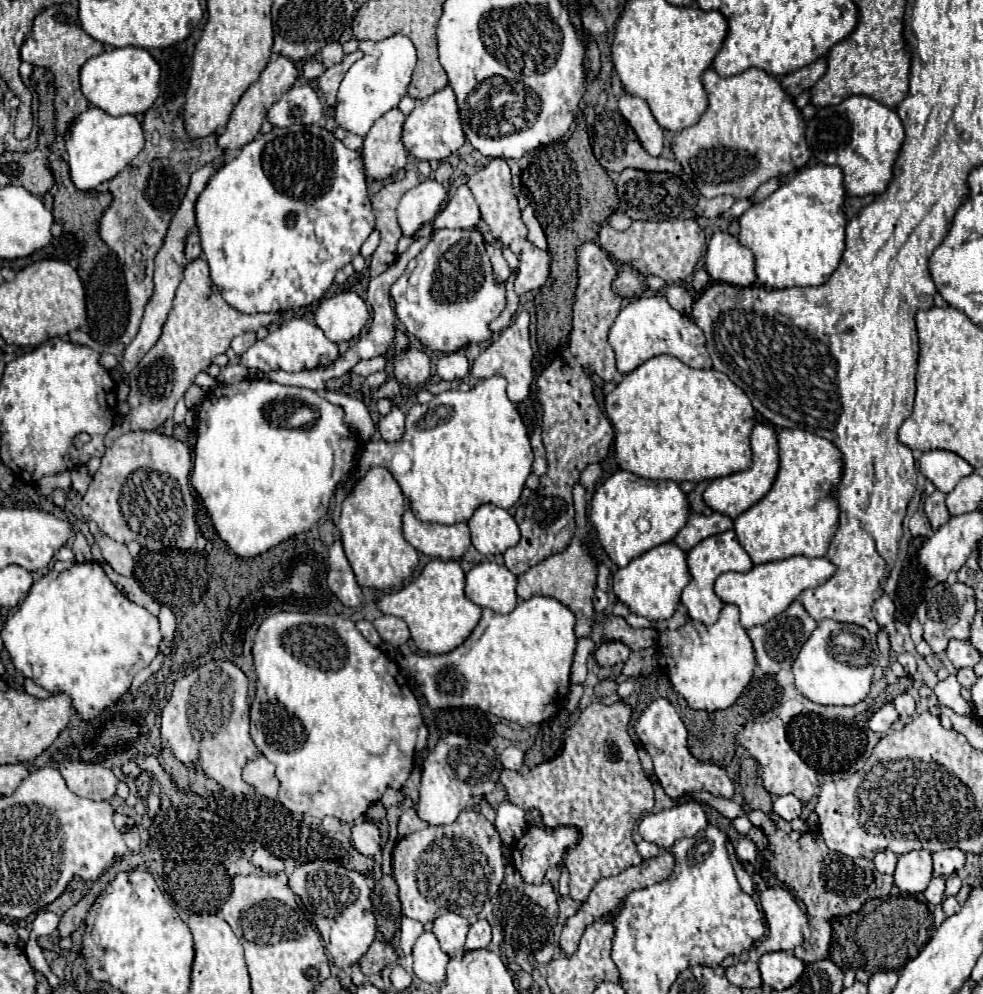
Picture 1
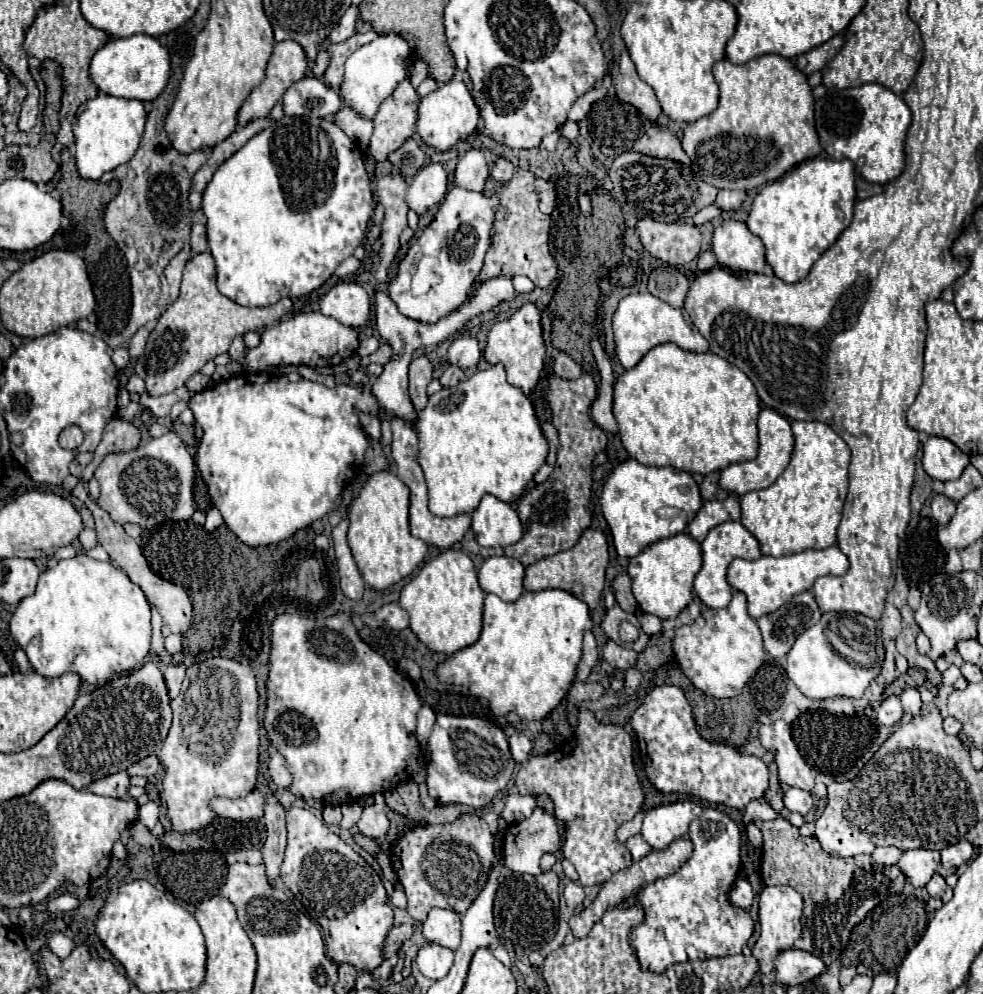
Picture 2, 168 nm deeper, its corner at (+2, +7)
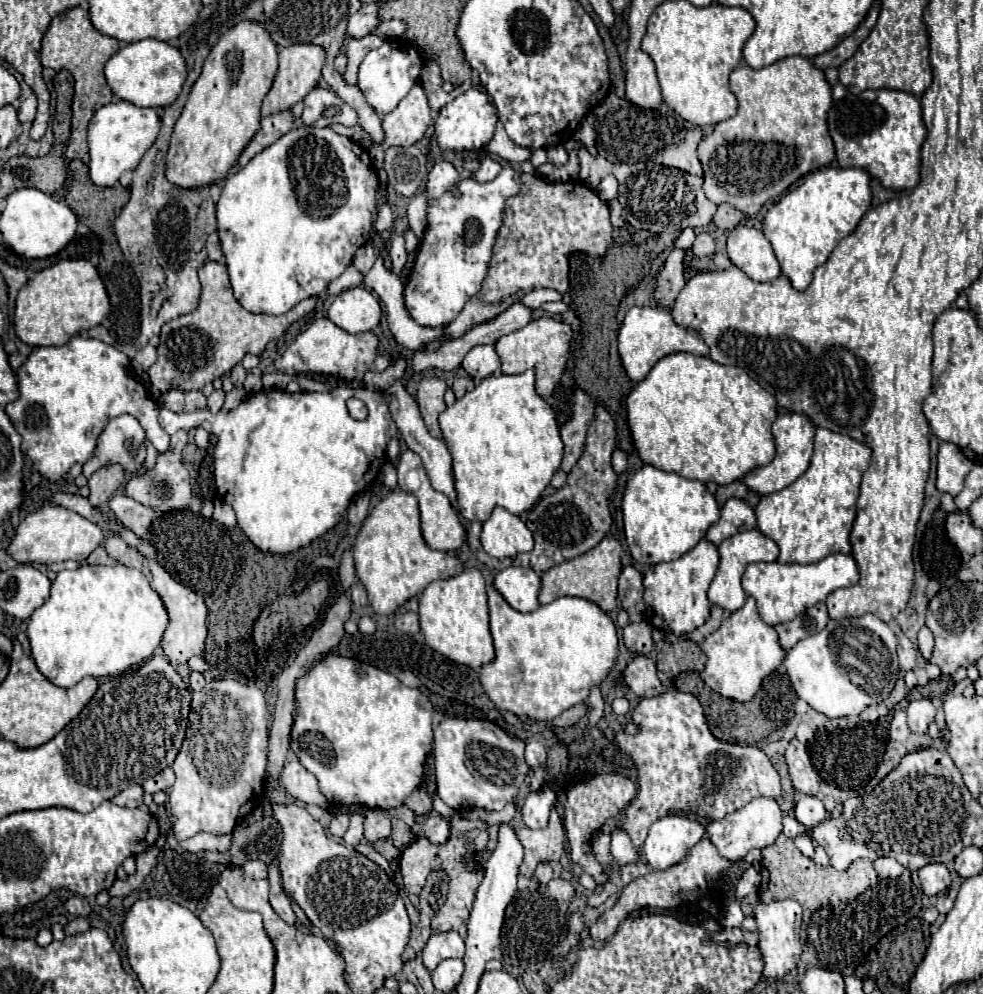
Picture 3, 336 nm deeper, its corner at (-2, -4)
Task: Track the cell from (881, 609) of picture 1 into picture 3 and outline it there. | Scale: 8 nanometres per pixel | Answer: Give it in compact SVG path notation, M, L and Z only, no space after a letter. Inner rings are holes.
M899 633L897 637L899 637L897 655L899 655L899 665L901 665L901 669L905 669L905 671L909 671L909 669L917 671L917 649L913 647L913 643L911 643L903 633Z

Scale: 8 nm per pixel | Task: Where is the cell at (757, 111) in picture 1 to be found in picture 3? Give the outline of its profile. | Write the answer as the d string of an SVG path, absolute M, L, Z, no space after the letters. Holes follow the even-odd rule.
M801 55L785 57L763 69L753 69L743 63L731 73L729 83L731 91L737 95L739 111L735 117L717 123L713 133L709 133L699 145L699 157L705 171L703 191L715 205L729 203L741 213L753 217L767 205L767 201L777 199L803 175L835 161L833 139L827 131L827 111L833 103L831 85L827 83L825 73L817 69L811 59Z

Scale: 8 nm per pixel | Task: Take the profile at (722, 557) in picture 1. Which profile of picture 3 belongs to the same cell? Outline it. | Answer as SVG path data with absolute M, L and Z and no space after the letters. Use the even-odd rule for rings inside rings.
M751 529L751 531L743 531L743 533L737 533L733 537L727 537L721 545L719 545L719 557L721 557L721 563L719 563L719 571L709 587L709 599L713 605L719 605L723 607L725 611L737 611L739 607L743 607L745 603L745 591L741 587L741 575L745 573L747 565L751 563L759 563L759 561L775 561L779 557L779 547L773 539L765 537L761 531L757 529Z

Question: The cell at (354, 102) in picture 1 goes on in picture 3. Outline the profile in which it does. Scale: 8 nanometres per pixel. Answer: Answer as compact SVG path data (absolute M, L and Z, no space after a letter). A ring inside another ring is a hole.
M403 39L385 41L379 49L369 51L367 57L363 59L363 63L359 67L359 83L357 85L363 91L367 103L383 117L389 111L393 111L399 105L399 101L409 93L409 89L417 83L421 67L423 67L423 59L411 47L411 43L407 45L407 41L403 41Z

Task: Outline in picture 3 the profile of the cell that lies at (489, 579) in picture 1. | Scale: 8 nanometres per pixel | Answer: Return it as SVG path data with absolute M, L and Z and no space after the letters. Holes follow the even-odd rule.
M507 567L499 571L495 577L495 589L521 613L531 613L539 607L537 597L541 591L541 577L533 569Z

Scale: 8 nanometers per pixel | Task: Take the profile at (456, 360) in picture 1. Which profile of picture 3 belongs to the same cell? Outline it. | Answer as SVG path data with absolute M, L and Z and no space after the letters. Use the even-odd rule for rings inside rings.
M477 345L473 347L461 365L475 381L491 377L501 371L501 359L495 351L495 345Z

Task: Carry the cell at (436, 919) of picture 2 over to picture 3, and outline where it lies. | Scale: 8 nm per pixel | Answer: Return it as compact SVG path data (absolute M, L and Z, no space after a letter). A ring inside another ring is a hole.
M455 931L435 933L431 935L427 947L423 949L423 965L429 971L433 971L441 961L451 959L451 957L463 959L463 955L465 955L465 943L459 937L459 933Z

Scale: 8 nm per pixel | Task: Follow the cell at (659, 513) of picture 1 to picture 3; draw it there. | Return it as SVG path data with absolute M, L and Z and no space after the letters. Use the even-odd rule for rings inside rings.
M643 465L627 483L623 497L625 537L633 559L639 563L653 565L679 559L705 539L707 529L717 523L719 517L721 509L715 495L709 493L701 481L689 481L677 473Z

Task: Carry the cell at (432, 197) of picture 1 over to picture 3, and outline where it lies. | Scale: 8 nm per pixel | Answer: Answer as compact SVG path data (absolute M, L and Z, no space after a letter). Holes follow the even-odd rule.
M439 161L433 165L433 169L429 171L429 179L427 179L427 191L429 191L429 199L435 199L439 195L443 195L445 191L449 191L455 183L459 181L459 173L453 167L453 163L449 161Z

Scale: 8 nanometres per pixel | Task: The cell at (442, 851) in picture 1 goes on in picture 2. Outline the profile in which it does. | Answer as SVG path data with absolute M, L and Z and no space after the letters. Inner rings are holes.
M461 814L451 824L425 824L407 830L395 843L395 874L405 888L413 920L425 920L429 908L451 908L459 914L473 904L493 870L493 834L487 822L475 814Z

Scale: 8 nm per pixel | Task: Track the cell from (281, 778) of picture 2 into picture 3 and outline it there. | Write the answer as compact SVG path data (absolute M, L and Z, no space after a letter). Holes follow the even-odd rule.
M295 757L285 763L283 773L281 773L281 785L285 787L287 793L291 793L295 799L299 799L307 805L327 807L327 799L321 793L315 775L309 773Z

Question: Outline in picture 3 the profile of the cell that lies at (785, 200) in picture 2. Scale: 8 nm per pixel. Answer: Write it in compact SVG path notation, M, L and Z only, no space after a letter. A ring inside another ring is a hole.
M821 167L789 189L765 215L763 233L771 241L779 259L781 271L791 279L791 285L805 291L813 279L813 271L823 265L839 241L851 235L861 217L871 209L869 173L861 167Z

